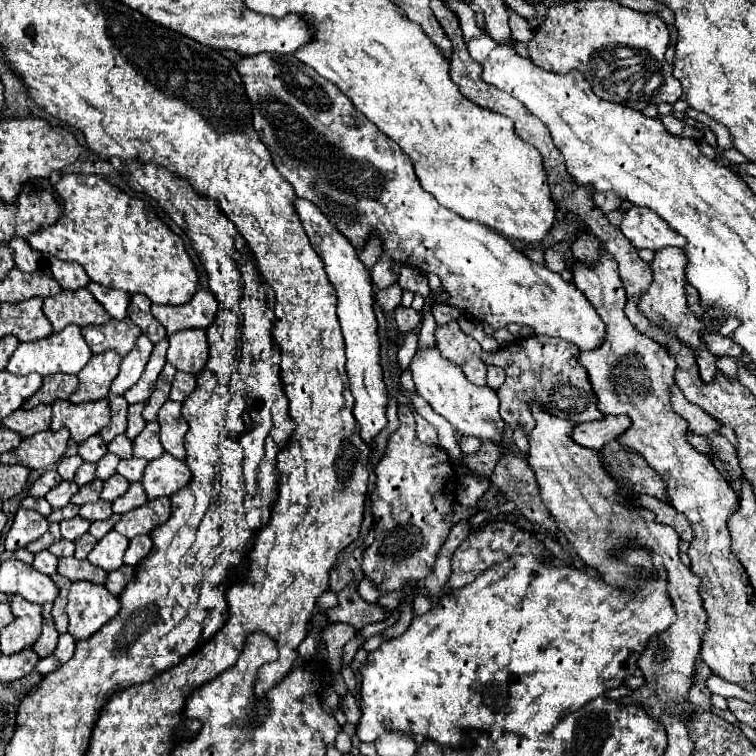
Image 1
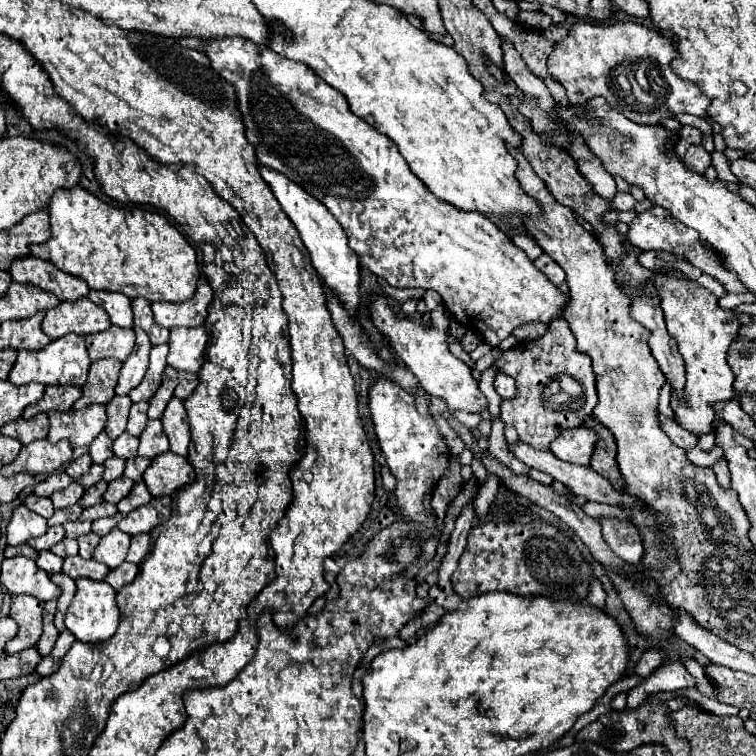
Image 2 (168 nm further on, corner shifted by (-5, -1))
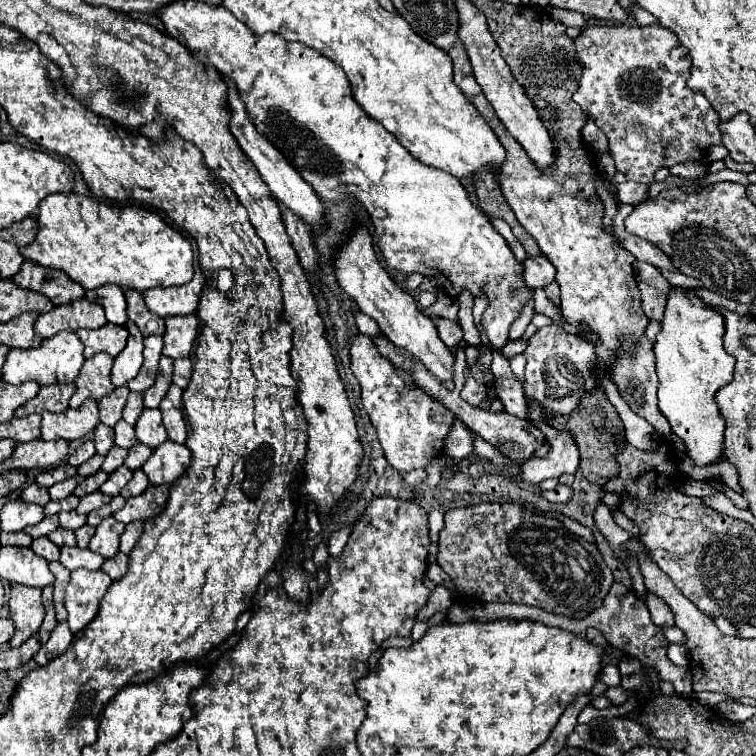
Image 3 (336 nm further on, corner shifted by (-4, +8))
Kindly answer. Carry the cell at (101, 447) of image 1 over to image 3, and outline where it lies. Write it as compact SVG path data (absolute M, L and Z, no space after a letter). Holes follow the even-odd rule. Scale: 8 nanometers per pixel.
M99 424L95 428L95 448L97 448L97 454L107 454L111 448L113 448L113 428L111 426L105 426L105 424Z

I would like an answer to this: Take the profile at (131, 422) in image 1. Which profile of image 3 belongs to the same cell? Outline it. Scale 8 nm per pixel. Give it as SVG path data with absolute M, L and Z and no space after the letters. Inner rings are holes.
M131 392L127 398L127 404L123 408L123 420L131 426L135 426L135 422L139 420L143 412L143 394L141 392Z

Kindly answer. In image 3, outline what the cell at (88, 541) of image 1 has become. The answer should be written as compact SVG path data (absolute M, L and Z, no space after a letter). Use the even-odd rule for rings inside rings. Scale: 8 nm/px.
M89 524L81 526L79 530L75 530L77 546L79 546L79 548L87 548L87 544L89 544L89 540L91 540L91 536L93 536L93 534L95 534L95 528L93 528L93 526L89 526Z

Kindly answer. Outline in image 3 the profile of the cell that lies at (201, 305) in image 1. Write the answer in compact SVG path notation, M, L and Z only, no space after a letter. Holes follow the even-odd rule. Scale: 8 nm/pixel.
M197 268L189 284L169 286L169 288L151 288L143 294L143 298L147 308L161 318L187 316L187 314L193 314L199 306L203 282L205 282L203 272Z

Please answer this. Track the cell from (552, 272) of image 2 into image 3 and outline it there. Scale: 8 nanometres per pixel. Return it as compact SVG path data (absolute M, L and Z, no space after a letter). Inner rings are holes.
M543 254L529 256L523 262L523 266L525 266L525 282L529 284L529 288L545 288L555 280L555 266Z

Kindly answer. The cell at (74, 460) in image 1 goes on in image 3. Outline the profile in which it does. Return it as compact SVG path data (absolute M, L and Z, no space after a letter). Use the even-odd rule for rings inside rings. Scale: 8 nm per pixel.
M87 440L87 442L83 442L83 444L67 458L67 462L69 462L71 466L81 466L81 462L89 460L93 454L95 454L95 446L93 446L91 440Z

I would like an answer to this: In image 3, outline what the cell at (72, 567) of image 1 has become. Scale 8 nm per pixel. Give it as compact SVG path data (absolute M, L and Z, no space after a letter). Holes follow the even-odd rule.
M63 546L61 548L61 558L59 562L67 568L67 570L77 570L77 568L89 568L89 570L101 570L101 564L105 562L105 558L101 554L91 552L89 548L83 550L79 546Z

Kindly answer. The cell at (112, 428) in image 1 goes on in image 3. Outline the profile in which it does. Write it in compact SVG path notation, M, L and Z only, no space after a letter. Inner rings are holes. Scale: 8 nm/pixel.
M119 386L99 402L99 412L101 412L101 422L103 424L115 426L121 420L121 412L123 412L123 406L127 402L127 394L129 394L129 388Z

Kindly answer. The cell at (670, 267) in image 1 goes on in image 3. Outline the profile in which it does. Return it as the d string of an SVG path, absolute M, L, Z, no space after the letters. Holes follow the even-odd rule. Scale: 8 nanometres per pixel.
M673 288L665 306L661 332L655 338L655 360L659 376L659 408L673 432L685 442L697 466L707 466L723 452L725 422L715 404L719 388L733 380L735 360L723 350L725 318L703 302L693 290Z

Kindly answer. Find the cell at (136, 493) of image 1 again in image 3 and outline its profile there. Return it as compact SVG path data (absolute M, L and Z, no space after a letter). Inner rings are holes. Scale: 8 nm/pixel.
M139 468L139 470L135 470L135 472L133 472L133 478L129 480L129 484L121 490L121 496L123 496L123 498L139 496L147 486L149 486L149 480L147 480L145 472Z

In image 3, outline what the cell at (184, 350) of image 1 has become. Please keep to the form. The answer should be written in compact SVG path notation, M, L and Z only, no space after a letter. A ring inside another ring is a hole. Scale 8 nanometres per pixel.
M189 314L189 316L171 316L165 318L165 348L163 348L163 356L169 356L173 360L177 358L189 358L189 352L193 348L193 342L199 334L199 318L197 314Z

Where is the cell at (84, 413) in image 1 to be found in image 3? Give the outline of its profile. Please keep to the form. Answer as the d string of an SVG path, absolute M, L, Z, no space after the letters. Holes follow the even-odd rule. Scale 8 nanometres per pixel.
M85 400L79 408L67 408L61 414L43 412L41 438L77 440L93 432L97 424L99 424L99 406L95 400Z

